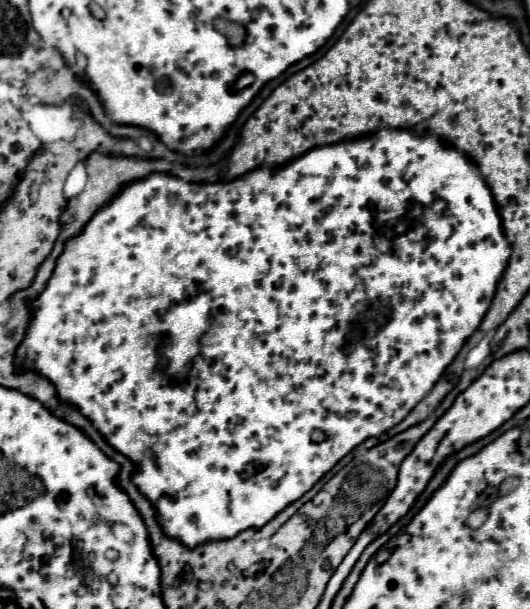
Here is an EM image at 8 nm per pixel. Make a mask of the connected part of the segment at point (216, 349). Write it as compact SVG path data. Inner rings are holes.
M388 127L372 133L370 137L364 135L358 139L346 139L342 143L314 147L304 155L286 161L284 165L272 169L256 167L254 171L230 183L188 183L170 173L150 173L142 179L126 183L120 193L110 199L110 203L106 203L92 215L80 235L64 243L64 251L56 259L56 267L44 291L28 301L32 319L22 343L18 345L16 363L30 367L38 375L46 377L56 387L56 395L62 403L68 403L72 407L76 405L80 413L92 421L100 435L134 463L136 469L130 479L138 487L138 491L154 505L156 519L164 535L180 541L188 549L196 549L198 545L208 541L232 539L250 527L264 527L282 509L310 491L312 485L356 445L360 445L368 437L378 437L380 433L398 425L434 387L444 369L462 349L464 341L482 323L496 295L496 287L506 271L510 255L512 247L504 235L500 213L496 211L492 191L478 171L478 165L470 161L470 157L460 149L432 135L426 135L418 127ZM426 193L432 195L426 199ZM438 199L446 201L446 217L452 225L452 235L446 241L432 239L422 223L404 223L404 215L408 213L408 205L412 201L422 203L422 207L430 207ZM378 235L384 237L384 241L392 237L390 247L382 247ZM378 297L382 297L390 307L390 323L382 327L366 347L372 357L346 357L342 353L342 339L346 337L352 319L364 305L370 305ZM205 311L208 311L212 325L200 339L200 355L192 361L190 381L184 381L182 385L170 385L166 379L160 379L160 371L166 369L166 361L158 355L157 344L162 347L168 334L178 335L183 332L183 329L180 331L180 326L193 324L193 316L203 316ZM316 435L324 439L314 441ZM218 449L222 451L222 457L216 455Z

